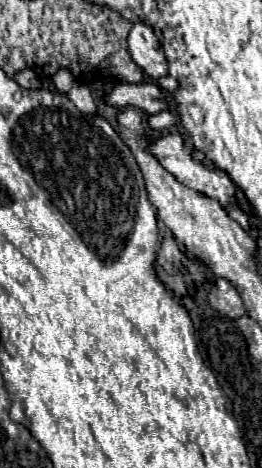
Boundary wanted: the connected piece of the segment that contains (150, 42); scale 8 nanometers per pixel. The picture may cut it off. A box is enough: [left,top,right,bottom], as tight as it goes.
[128,22,168,80]

